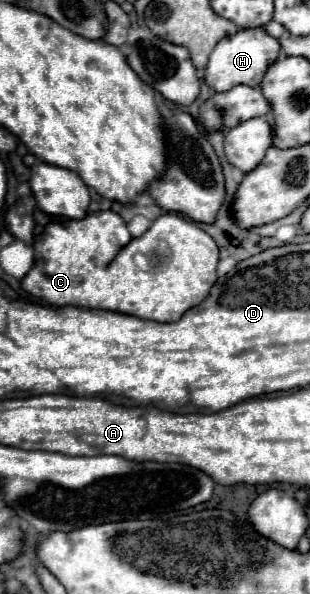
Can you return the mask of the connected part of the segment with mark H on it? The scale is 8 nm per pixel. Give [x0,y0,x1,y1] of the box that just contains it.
[205,28,281,92]

